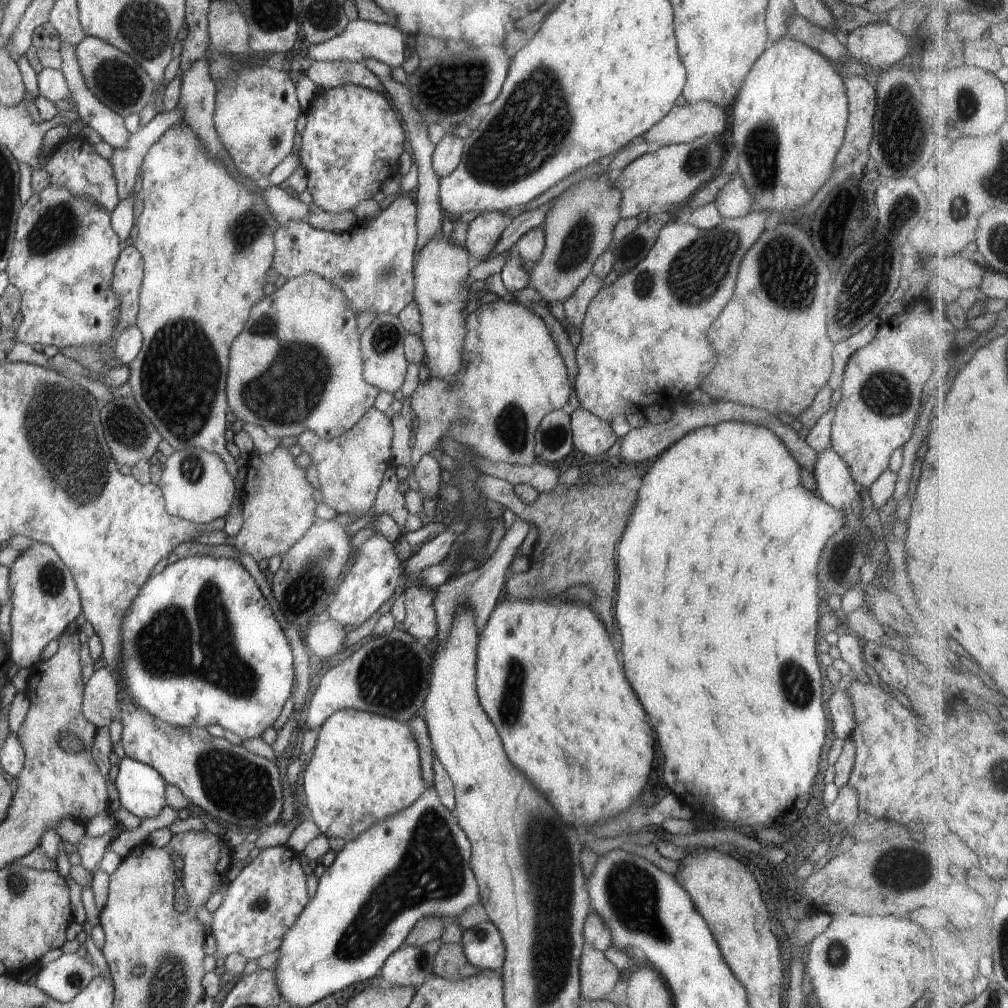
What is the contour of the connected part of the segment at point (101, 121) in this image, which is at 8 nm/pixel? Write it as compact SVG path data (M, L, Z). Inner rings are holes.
M61 41L59 48L63 65L61 71L70 87L71 98L75 101L75 108L85 124L102 135L104 141L112 147L126 148L131 133L124 127L124 119L117 115L110 107L102 104L89 91L84 75L75 53L76 45Z

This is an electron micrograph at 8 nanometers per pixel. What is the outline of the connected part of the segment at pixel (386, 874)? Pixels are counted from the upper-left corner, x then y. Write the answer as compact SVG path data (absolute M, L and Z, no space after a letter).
M427 787L414 804L392 816L386 817L384 820L376 822L358 838L348 841L336 855L333 864L326 867L325 872L319 879L314 898L309 900L309 903L298 916L298 920L284 933L283 941L278 948L281 952L280 958L274 964L277 985L284 1000L293 1007L307 1007L316 1001L322 1000L325 996L333 995L335 992L347 988L350 984L378 976L386 959L401 946L405 937L410 934L414 925L421 918L427 916L442 917L452 922L462 911L480 901L479 886L474 871L470 868L470 848L471 842L459 825L457 815L454 814L453 810L442 804L435 787Z

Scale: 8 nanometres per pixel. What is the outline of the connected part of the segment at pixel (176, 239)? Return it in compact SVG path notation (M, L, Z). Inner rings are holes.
M184 122L172 125L145 154L141 164L142 169L142 200L144 208L142 214L136 218L138 226L138 237L134 239L133 245L140 251L144 263L144 274L139 292L139 313L137 315L137 327L143 334L143 345L138 356L128 364L129 379L133 397L136 399L140 410L146 414L147 418L157 428L164 440L167 440L176 451L185 448L204 449L222 457L226 463L228 472L236 478L238 476L238 464L236 459L230 455L226 449L226 432L230 428L227 419L230 410L227 401L227 372L229 369L229 350L234 339L242 332L246 318L250 314L252 307L261 301L264 295L266 272L273 263L275 251L274 233L280 226L275 219L273 212L268 208L265 198L260 193L253 193L244 183L233 179L228 167L218 159L212 160L200 139L197 139L194 131Z

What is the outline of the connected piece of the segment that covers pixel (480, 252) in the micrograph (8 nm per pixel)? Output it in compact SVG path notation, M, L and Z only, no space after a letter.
M484 211L469 223L465 248L474 263L488 258L509 224L510 219L503 211Z

